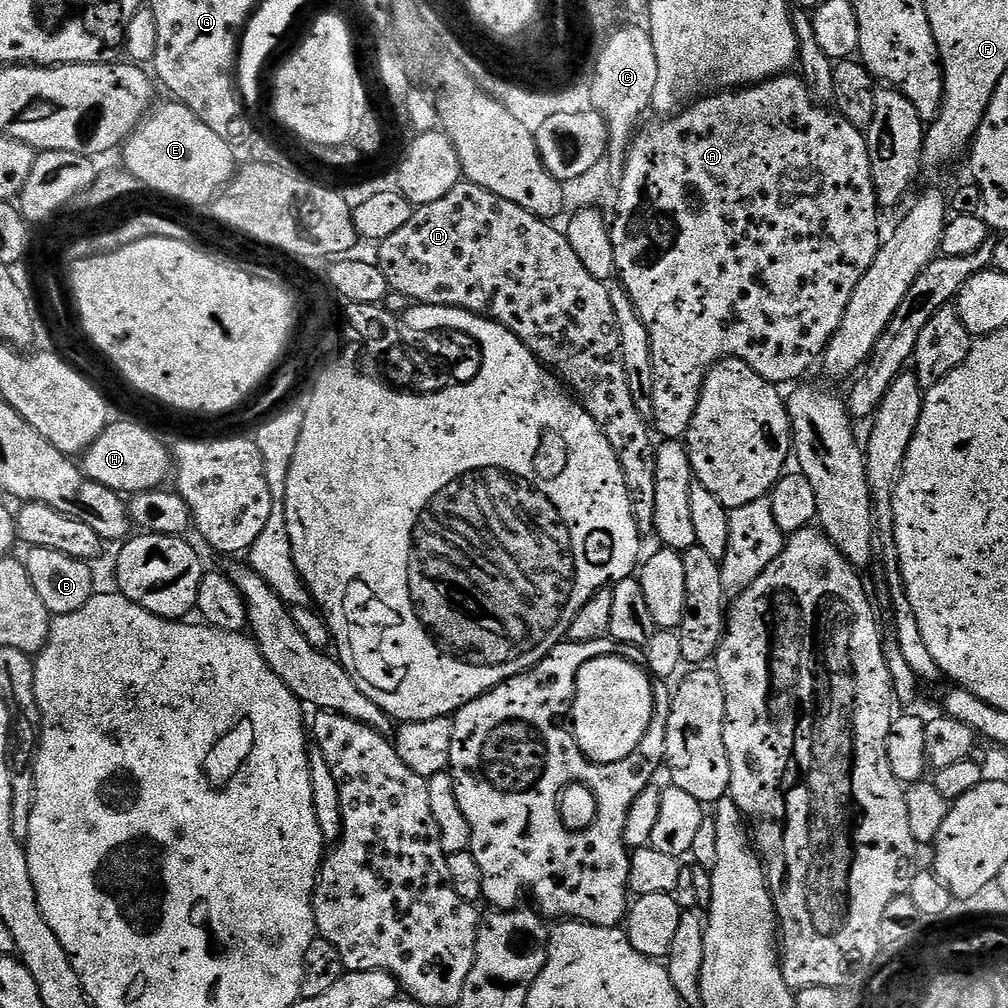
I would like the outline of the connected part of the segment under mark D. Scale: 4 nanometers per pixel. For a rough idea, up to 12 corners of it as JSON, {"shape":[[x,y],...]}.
{"shape":[[461,182],[379,241],[391,291],[489,316],[598,422],[641,533],[656,449],[609,285]]}

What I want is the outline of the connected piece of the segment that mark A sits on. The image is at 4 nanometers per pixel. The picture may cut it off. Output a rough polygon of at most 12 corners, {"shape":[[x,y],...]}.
{"shape":[[799,75],[632,138],[610,231],[651,423],[777,386],[882,231],[867,135]]}

